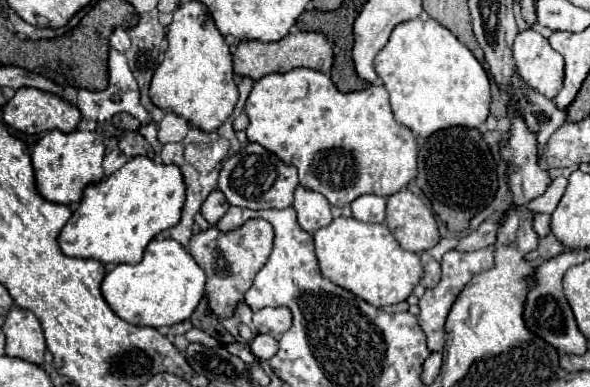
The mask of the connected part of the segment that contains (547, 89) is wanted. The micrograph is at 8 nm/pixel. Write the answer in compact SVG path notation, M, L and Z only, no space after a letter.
M523 30L513 42L519 76L537 92L553 100L563 86L563 56L535 30Z

